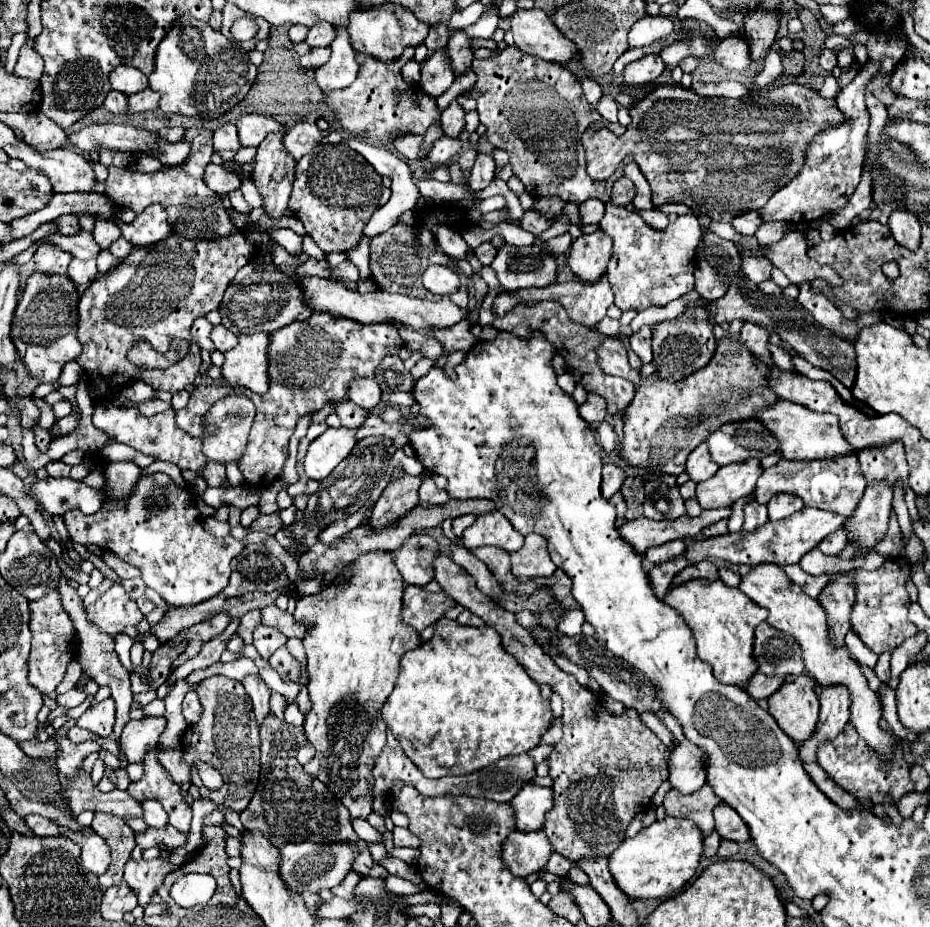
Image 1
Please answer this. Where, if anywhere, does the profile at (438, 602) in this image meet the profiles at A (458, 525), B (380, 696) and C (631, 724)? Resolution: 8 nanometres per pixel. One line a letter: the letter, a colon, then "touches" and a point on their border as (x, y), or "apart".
A: apart
B: touches (401, 612)
C: touches (450, 595)

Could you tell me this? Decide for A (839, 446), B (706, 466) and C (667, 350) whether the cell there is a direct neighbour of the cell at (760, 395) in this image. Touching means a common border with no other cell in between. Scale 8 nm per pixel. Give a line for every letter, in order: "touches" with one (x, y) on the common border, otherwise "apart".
A: touches (768, 406)
B: touches (690, 453)
C: touches (690, 373)

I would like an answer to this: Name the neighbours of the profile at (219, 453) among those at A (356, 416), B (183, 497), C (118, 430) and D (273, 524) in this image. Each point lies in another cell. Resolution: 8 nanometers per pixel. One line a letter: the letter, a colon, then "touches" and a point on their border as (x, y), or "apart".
A: apart
B: apart
C: touches (203, 450)
D: apart

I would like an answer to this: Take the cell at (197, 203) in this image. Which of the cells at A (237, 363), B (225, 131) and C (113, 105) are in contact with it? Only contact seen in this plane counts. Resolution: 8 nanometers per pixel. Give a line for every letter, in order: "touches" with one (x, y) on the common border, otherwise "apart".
A: apart
B: touches (212, 143)
C: apart

